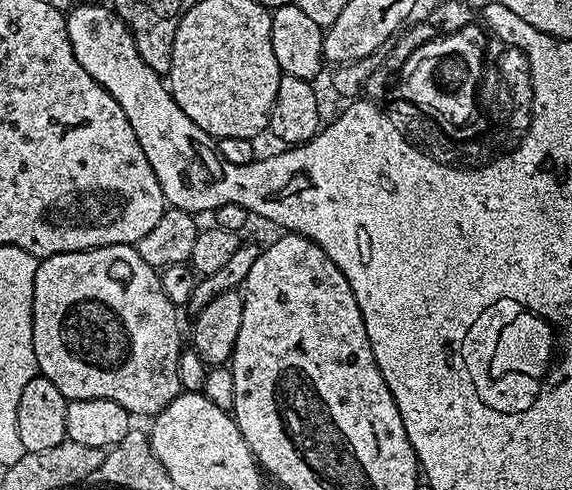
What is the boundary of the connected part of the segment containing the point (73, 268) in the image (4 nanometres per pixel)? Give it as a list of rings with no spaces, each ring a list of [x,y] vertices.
[[[115,244],[114,246],[100,246],[94,250],[72,250],[66,254],[56,254],[50,258],[42,258],[37,263],[35,272],[35,292],[33,293],[33,347],[35,348],[35,360],[37,369],[67,400],[78,398],[98,398],[99,400],[115,400],[130,415],[149,414],[156,416],[160,410],[167,408],[171,400],[175,400],[182,393],[179,380],[179,360],[183,343],[181,343],[181,326],[177,323],[178,307],[167,300],[167,296],[161,287],[161,275],[143,256],[139,256],[136,245]]]

